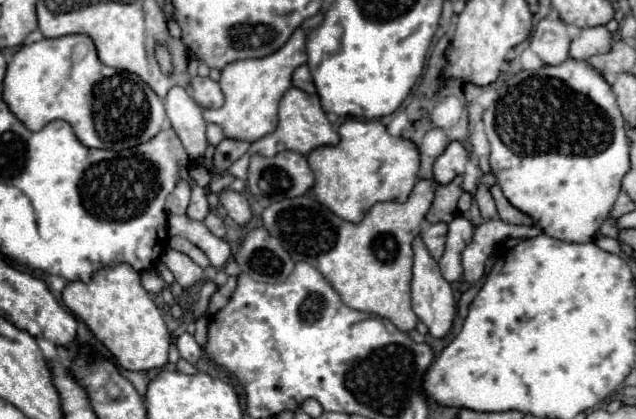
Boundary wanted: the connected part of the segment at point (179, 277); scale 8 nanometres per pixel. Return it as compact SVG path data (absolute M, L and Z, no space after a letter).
M168 249L164 255L162 255L162 261L166 263L166 267L174 273L176 281L184 287L184 289L190 289L192 285L196 285L198 281L204 279L204 271L194 263L190 261L190 257L186 257L186 253L178 253L174 249Z

